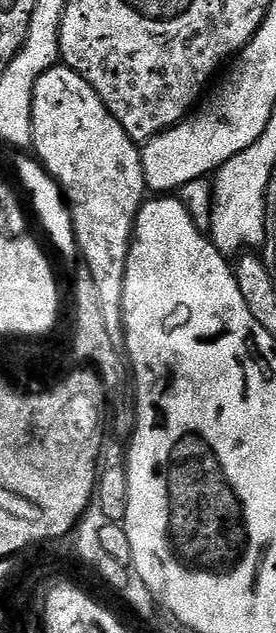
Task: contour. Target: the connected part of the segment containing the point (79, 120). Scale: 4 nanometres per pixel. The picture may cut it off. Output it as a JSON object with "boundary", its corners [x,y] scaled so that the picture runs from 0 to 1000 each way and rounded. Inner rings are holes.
{"boundary":[[[203,103],[149,115],[134,128],[120,147],[105,220],[109,224],[127,224],[123,250],[210,289],[257,333],[283,401],[293,404],[297,420],[315,422],[322,431],[337,431],[337,450],[351,450],[351,469],[366,476],[366,494],[380,499],[395,532],[409,532],[424,545],[442,543],[453,425],[489,368],[489,344],[504,341],[504,332],[518,329],[525,310],[536,306],[507,227],[486,226],[467,210],[438,204],[424,185],[395,179],[366,153],[351,153],[337,134],[322,134],[322,128],[308,128],[308,122],[293,122],[264,109],[225,103]]]}

